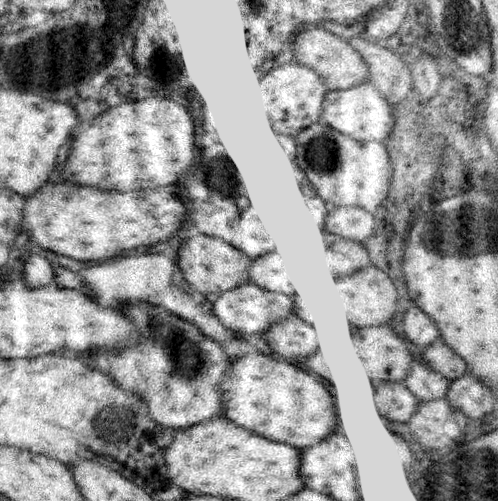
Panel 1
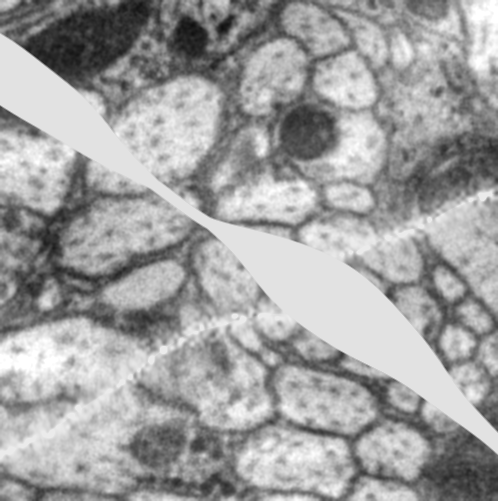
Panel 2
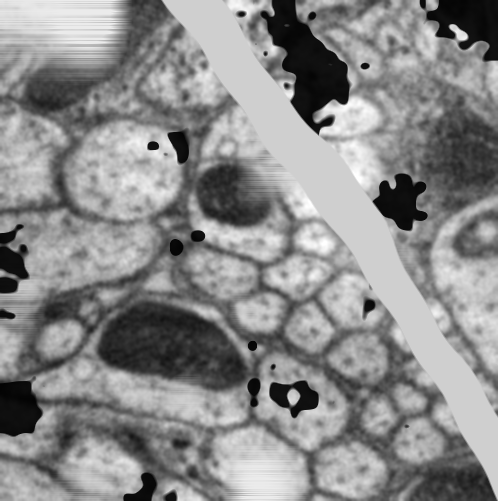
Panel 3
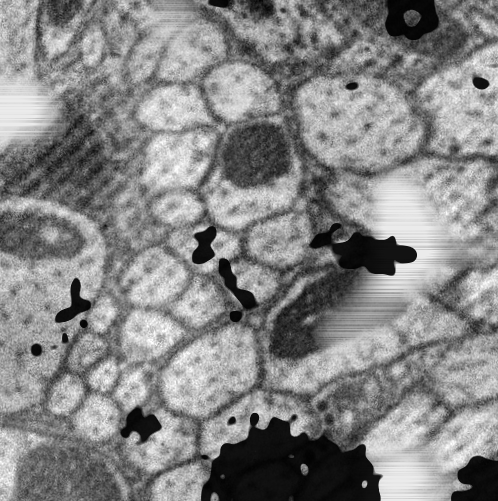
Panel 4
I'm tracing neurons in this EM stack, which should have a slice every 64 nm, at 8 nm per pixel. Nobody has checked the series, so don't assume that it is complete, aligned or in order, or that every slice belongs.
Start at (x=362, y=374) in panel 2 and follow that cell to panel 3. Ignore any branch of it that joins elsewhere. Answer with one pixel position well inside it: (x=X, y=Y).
(x=364, y=358)

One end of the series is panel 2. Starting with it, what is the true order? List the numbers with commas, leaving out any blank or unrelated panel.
2, 1, 4, 3

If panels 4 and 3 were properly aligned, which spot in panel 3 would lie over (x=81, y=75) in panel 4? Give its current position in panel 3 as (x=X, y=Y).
(x=442, y=75)

